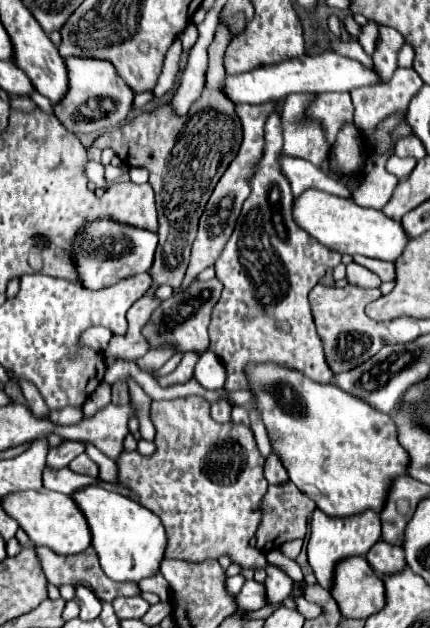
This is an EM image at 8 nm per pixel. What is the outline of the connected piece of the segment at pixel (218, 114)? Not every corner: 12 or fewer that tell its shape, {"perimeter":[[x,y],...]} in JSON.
{"perimeter":[[217,22],[205,88],[101,134],[149,170],[155,284],[183,282],[203,208],[241,146]]}

